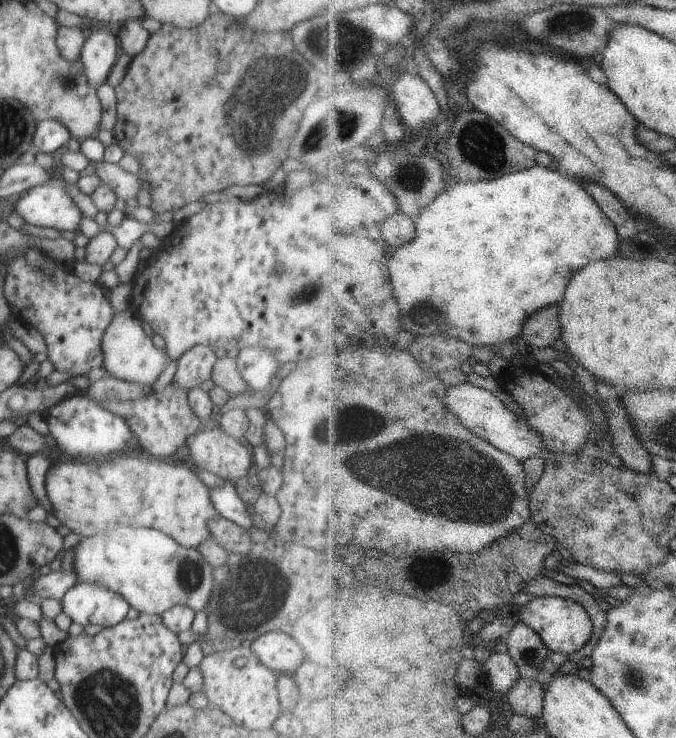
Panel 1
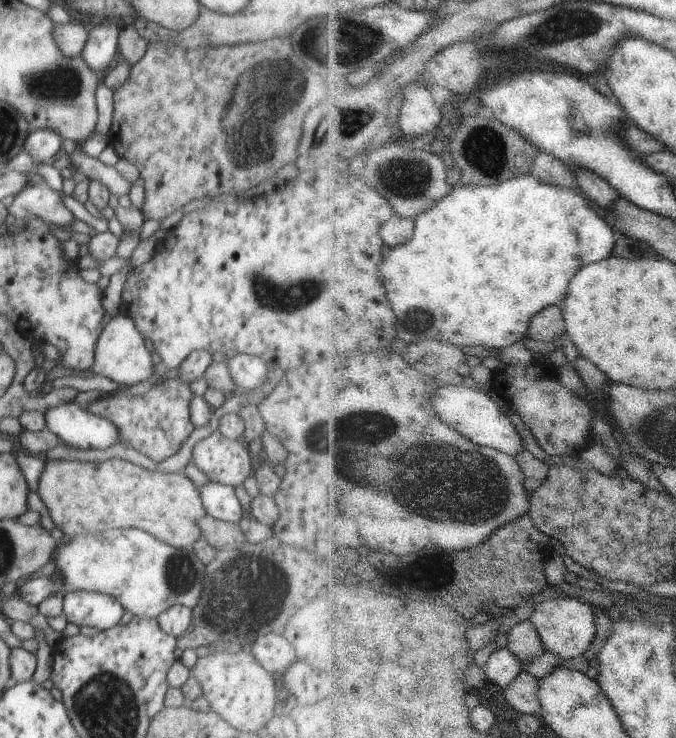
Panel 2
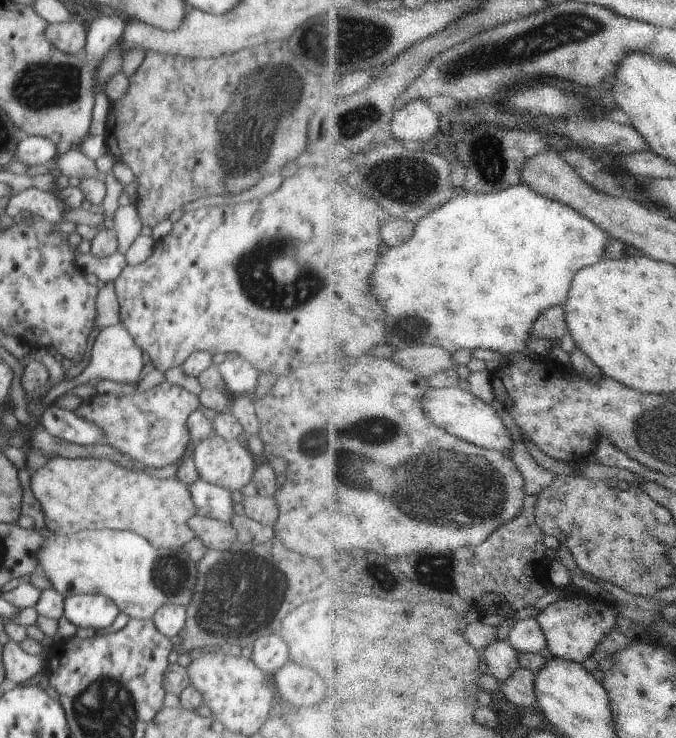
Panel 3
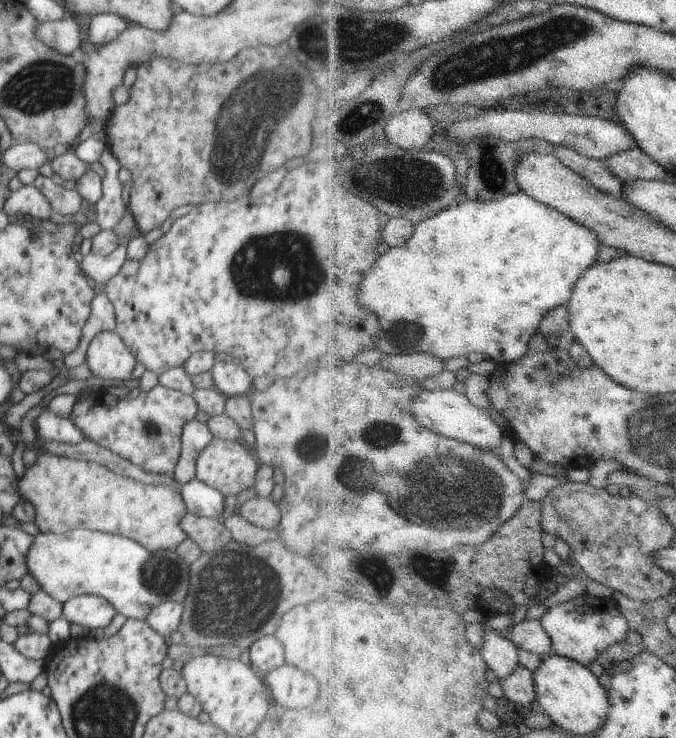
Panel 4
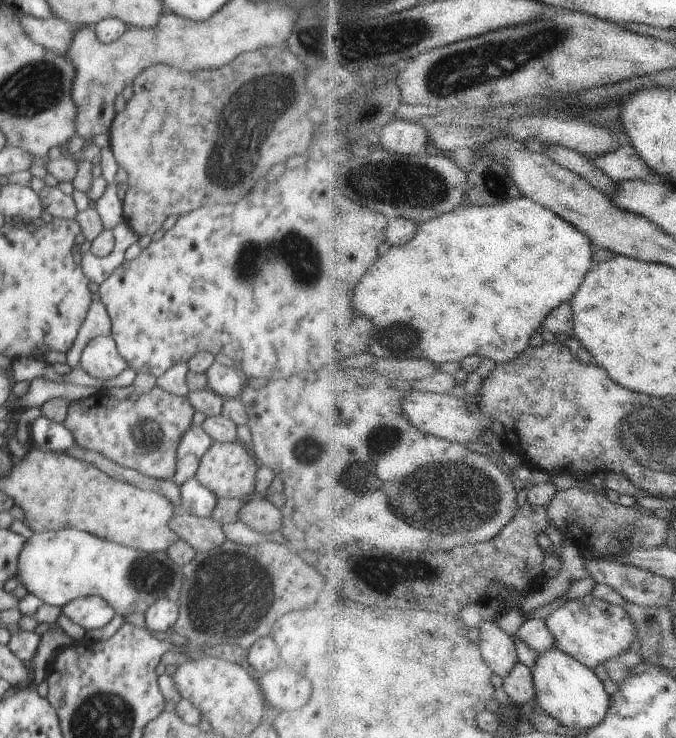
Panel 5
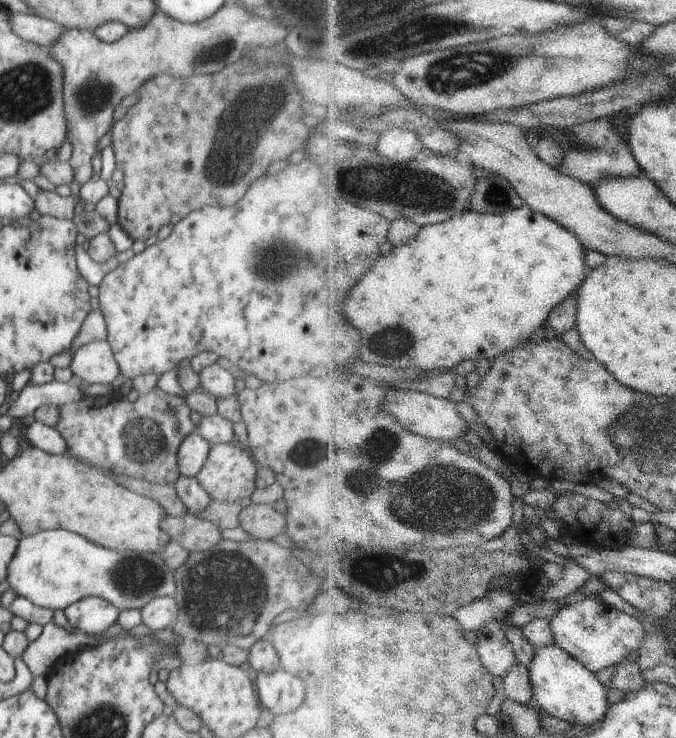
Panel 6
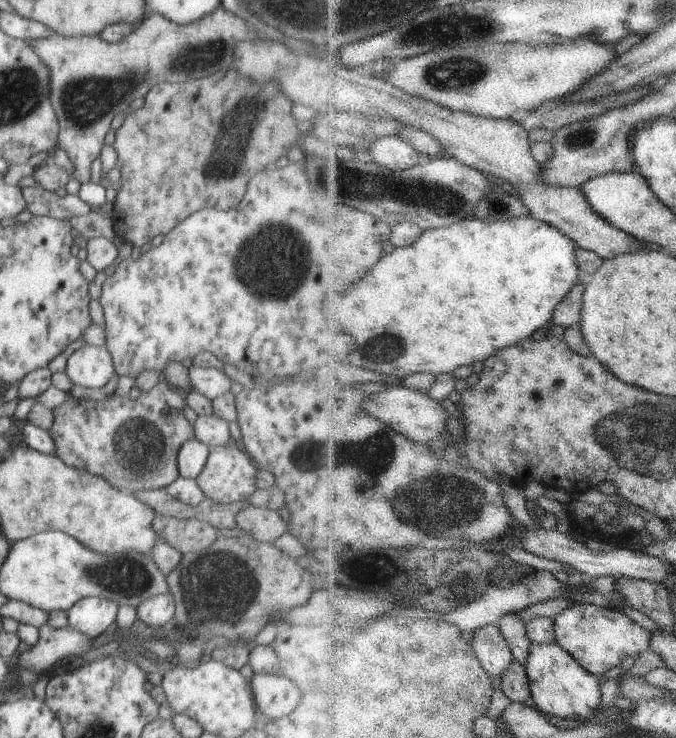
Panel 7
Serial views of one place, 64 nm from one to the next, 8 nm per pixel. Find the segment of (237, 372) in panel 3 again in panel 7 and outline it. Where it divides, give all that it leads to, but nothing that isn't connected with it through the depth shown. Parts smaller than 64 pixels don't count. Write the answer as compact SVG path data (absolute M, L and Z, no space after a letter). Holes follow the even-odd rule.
M192 365L186 371L189 373L190 390L201 393L210 401L226 396L230 391L232 382L220 369Z

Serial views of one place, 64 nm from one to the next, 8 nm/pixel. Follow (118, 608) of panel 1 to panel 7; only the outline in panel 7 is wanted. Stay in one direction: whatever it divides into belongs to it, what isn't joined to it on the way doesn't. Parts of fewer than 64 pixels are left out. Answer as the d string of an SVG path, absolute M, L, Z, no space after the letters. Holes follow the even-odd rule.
M85 597L66 611L69 628L89 638L98 637L116 623L118 608L110 600Z

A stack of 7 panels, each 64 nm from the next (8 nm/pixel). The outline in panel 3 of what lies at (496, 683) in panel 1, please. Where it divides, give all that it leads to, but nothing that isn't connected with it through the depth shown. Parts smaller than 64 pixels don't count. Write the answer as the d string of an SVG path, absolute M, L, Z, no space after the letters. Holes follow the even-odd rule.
M496 639L483 650L483 654L491 674L499 678L502 684L521 667L521 652L510 640Z

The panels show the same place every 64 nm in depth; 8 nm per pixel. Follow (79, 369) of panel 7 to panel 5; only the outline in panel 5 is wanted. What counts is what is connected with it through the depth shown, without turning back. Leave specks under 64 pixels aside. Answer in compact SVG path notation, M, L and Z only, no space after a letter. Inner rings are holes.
M97 336L88 342L80 355L78 367L92 378L110 380L121 375L127 362L118 354L112 336Z

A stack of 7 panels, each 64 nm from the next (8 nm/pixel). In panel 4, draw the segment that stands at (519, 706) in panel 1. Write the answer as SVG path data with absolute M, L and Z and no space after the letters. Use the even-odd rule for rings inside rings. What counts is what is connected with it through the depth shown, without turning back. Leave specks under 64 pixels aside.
M521 664L512 676L501 683L509 702L528 706L528 704L532 704L538 699L535 672L527 666Z

